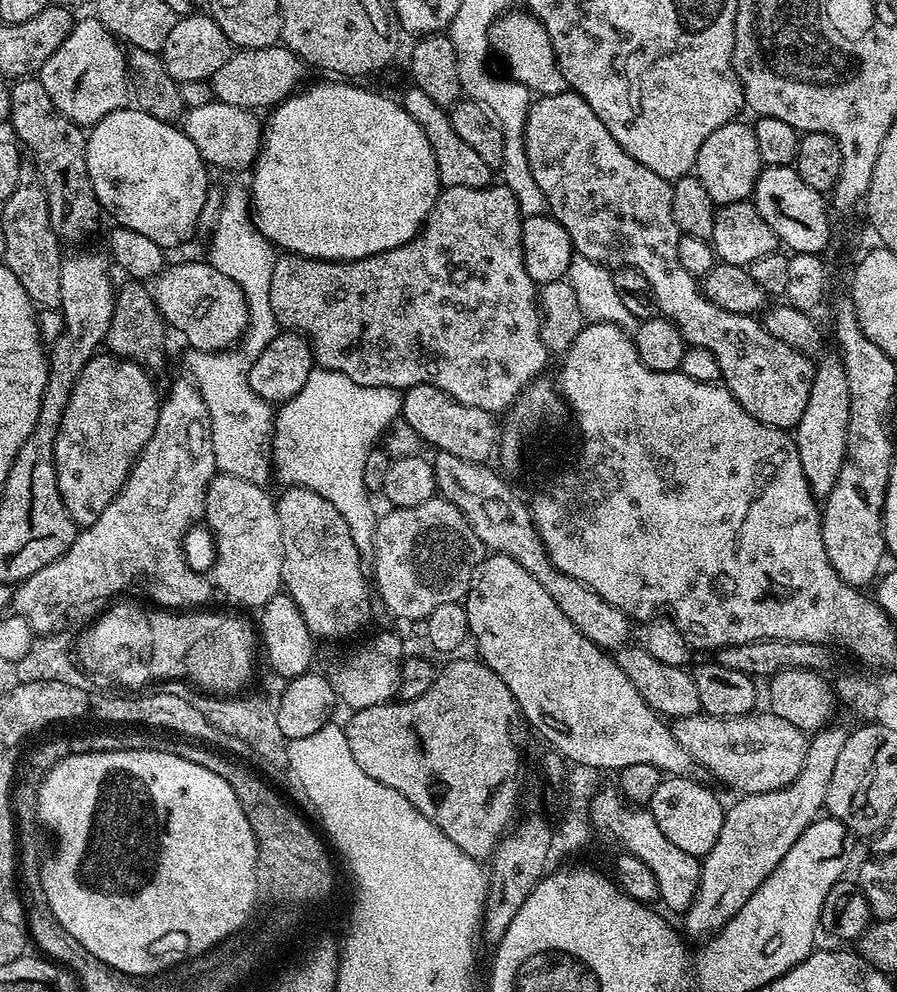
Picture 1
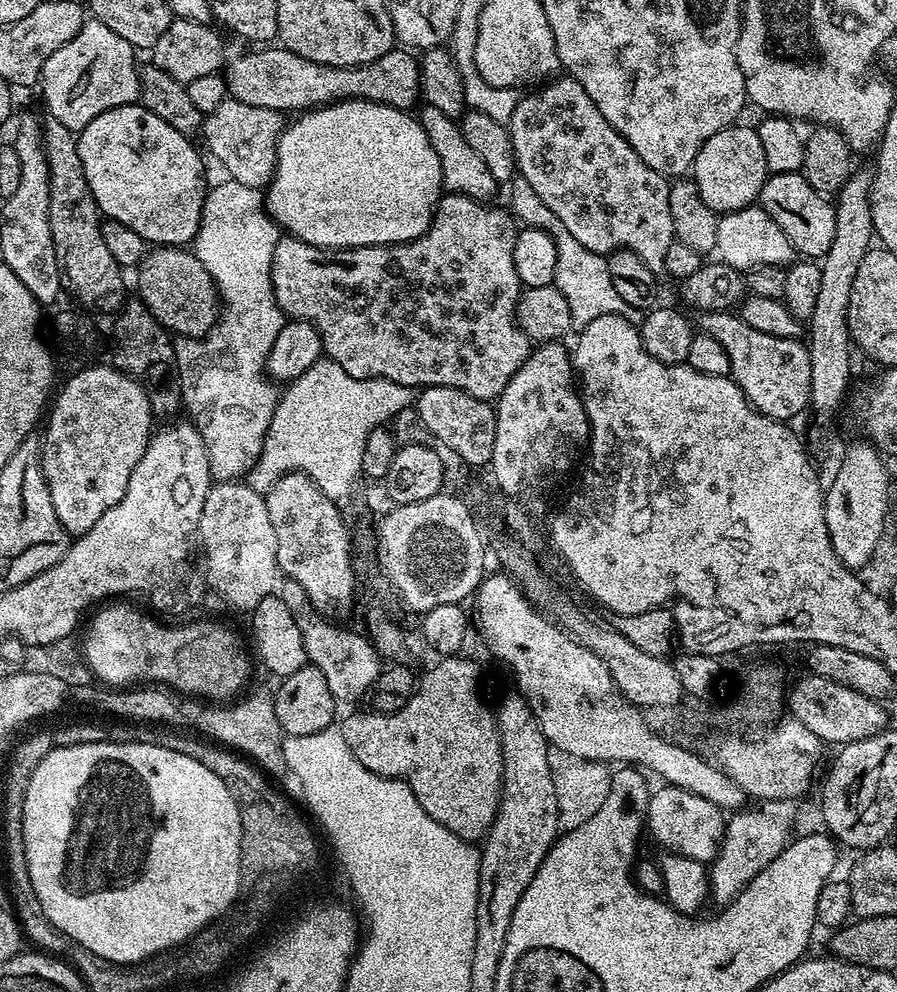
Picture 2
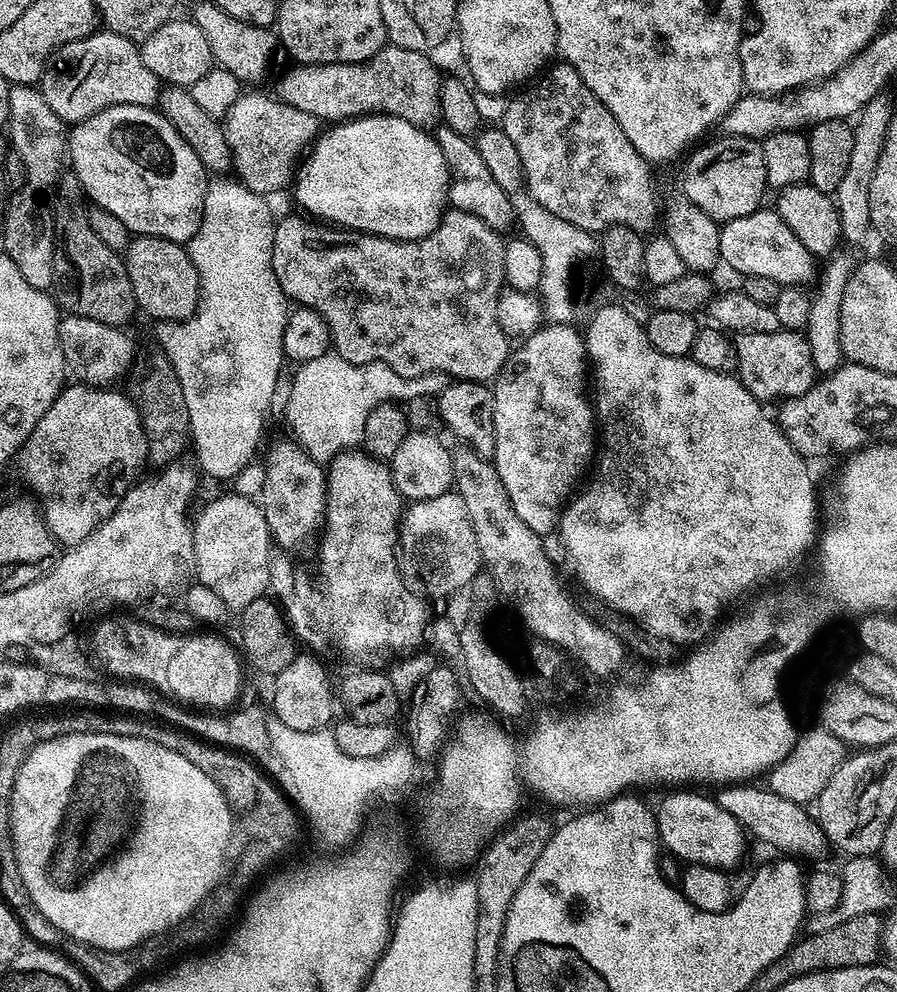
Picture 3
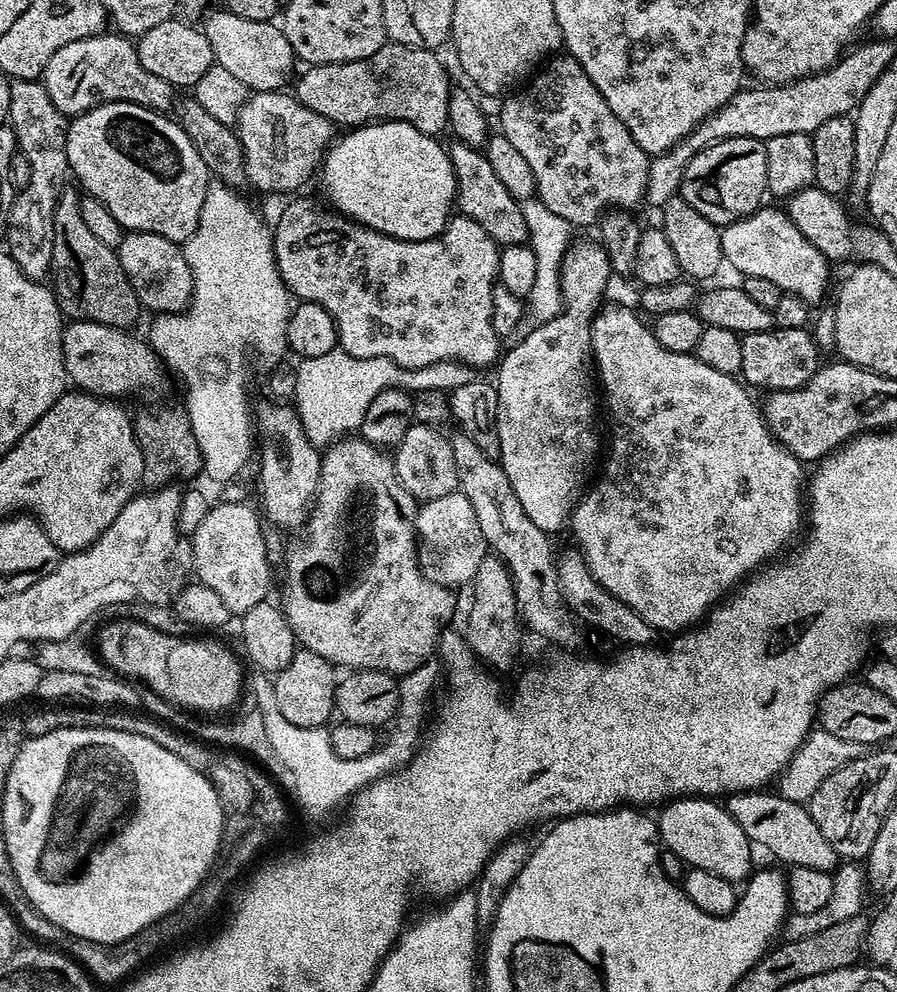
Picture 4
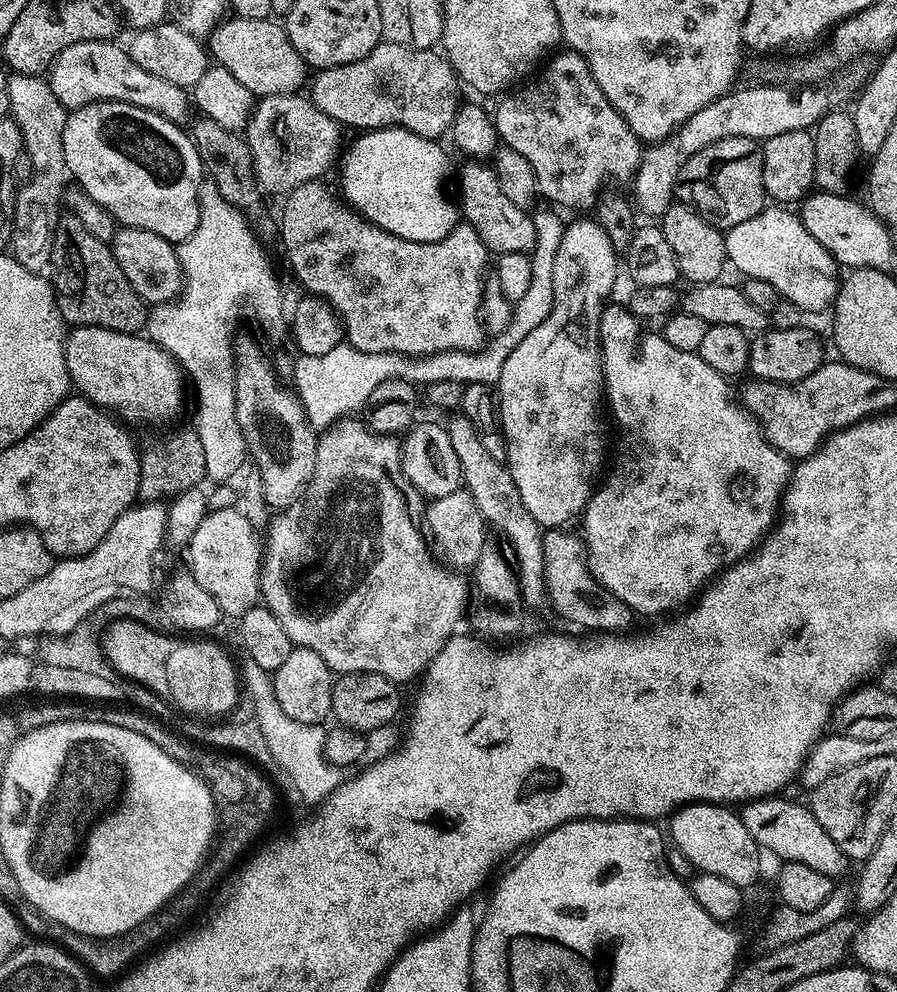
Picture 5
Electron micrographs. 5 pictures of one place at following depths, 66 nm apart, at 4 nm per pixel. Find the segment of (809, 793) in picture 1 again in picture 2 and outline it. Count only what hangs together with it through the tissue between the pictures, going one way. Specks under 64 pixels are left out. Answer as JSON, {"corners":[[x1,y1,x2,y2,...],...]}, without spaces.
{"corners":[[765,800,759,806,745,806,733,811,724,826,720,853,711,861,708,890,711,903,727,906,790,842,797,805,791,800]]}

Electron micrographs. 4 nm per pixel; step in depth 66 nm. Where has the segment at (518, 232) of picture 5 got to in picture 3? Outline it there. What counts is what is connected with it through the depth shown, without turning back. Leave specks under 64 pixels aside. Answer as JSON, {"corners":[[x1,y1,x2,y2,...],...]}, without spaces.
{"corners":[[440,126,435,129,434,139,436,145,442,150,442,158,446,158,448,167,448,204,453,208,474,214,474,218,482,218,486,226,497,230,513,227,512,197,490,174,486,162,478,155,475,143,469,137,458,134,458,130]]}

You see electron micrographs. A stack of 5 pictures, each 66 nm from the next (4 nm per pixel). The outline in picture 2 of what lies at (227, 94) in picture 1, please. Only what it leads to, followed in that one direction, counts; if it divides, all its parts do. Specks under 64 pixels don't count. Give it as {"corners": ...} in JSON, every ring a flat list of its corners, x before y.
{"corners":[[264,46,252,51,256,52,238,57,233,64,231,61,223,73,229,97,246,102,246,106,262,106,275,112,299,114,322,108,325,104,335,104,338,100,369,100,389,104,392,108,412,110,422,96,420,65,417,57,408,50,387,52,382,54,382,58,369,64,359,64,356,68,322,66,283,46]]}

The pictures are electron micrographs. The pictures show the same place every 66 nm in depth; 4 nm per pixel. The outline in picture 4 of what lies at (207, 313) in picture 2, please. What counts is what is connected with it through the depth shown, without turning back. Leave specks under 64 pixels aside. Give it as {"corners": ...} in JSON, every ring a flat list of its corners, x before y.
{"corners":[[125,231,118,249,120,265,134,290,134,294,140,300,145,309,149,308,152,314,179,314,192,302,192,271,184,257,184,249,175,240,167,240,162,234,150,234,149,232]]}

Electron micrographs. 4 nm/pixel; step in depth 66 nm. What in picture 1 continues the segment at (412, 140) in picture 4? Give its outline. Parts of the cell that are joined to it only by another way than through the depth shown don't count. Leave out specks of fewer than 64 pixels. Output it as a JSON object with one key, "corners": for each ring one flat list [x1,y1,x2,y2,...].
{"corners":[[328,78,325,84,312,84,301,87,292,93,281,104,271,109,272,117,266,120,262,132,260,152,256,155,256,163,251,169,250,207,256,222,256,229,264,235,277,249,294,256,309,256,315,260,364,260,379,252,389,252,392,248,402,246,415,238,416,233,424,226,436,199,440,197,442,185,438,178,438,166,434,162,434,150,430,142,426,142,426,134,422,134,422,126,414,122,410,114,406,114,403,103,399,99,391,100,380,92,371,92,368,88,359,88,356,82,337,82]]}

